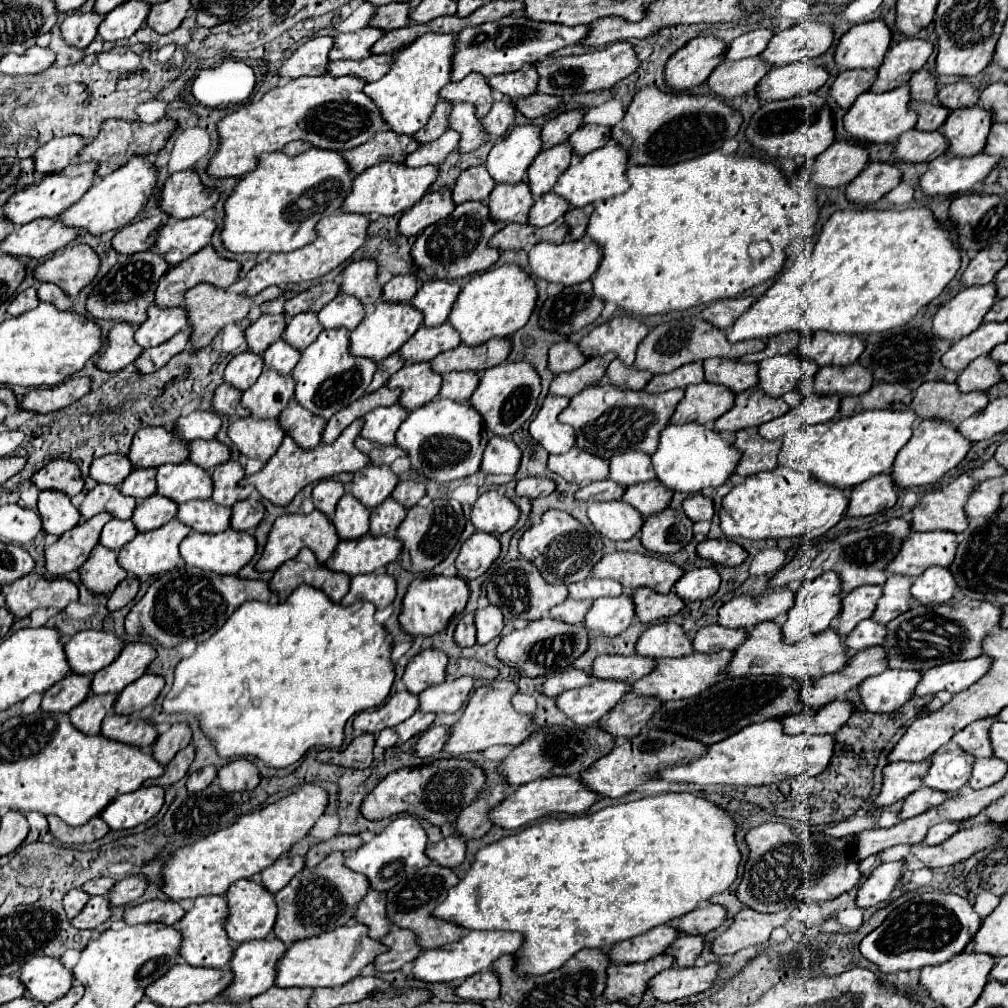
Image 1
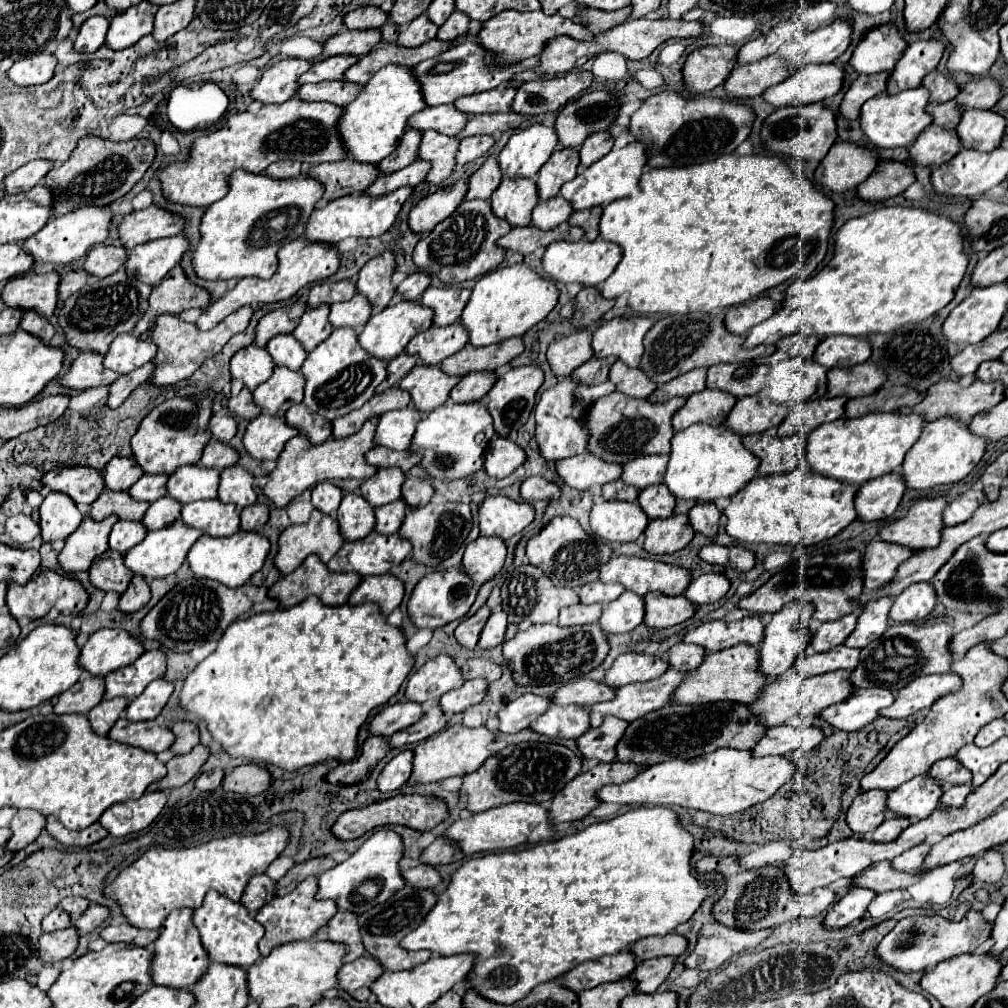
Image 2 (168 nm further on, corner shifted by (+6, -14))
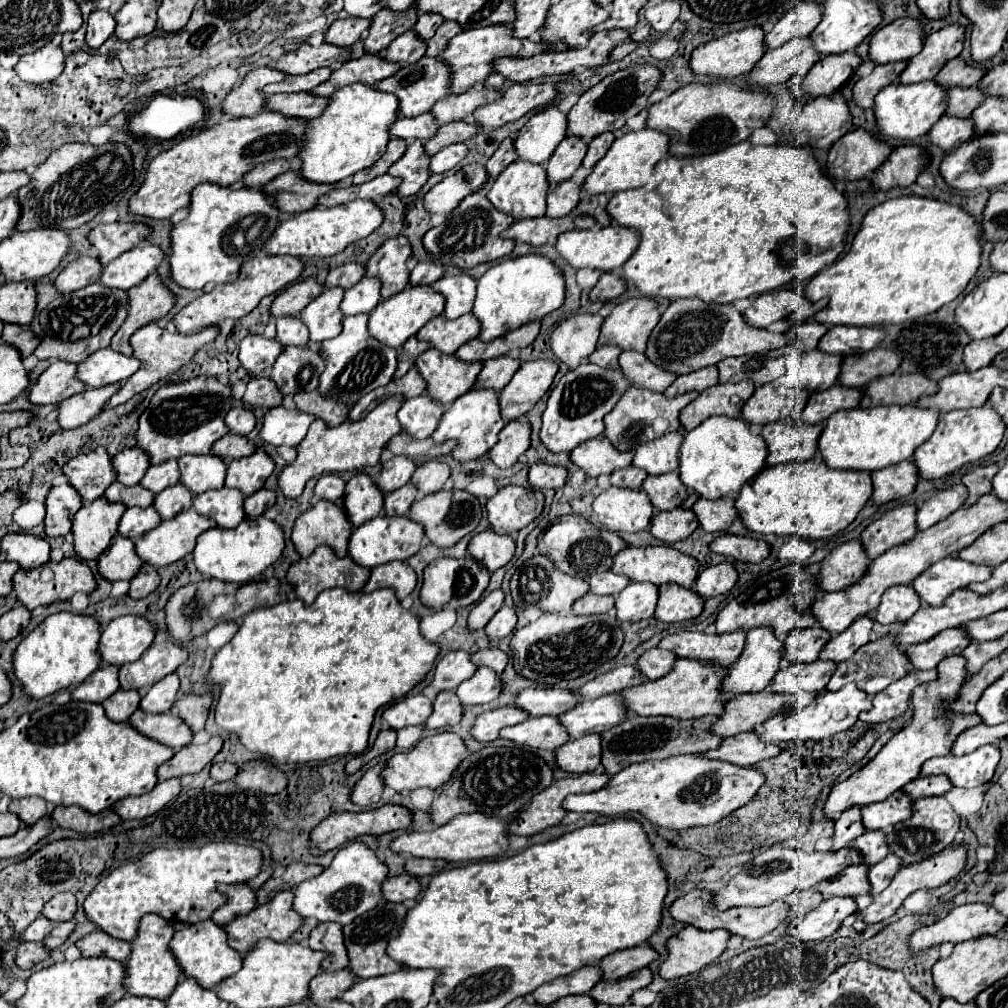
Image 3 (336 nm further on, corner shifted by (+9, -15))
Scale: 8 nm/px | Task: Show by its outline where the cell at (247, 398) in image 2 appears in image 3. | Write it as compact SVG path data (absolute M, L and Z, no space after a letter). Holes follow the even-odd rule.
M252 377L248 381L248 389L244 393L244 399L242 403L250 409L256 409L256 407L278 407L282 401L282 395L280 391L276 391L276 387L272 387L272 381L268 377Z

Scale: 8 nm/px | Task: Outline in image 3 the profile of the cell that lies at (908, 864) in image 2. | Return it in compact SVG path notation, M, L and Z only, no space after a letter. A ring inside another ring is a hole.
M888 853L880 863L872 865L870 873L868 873L868 879L872 883L872 895L882 893L890 885L896 871L900 871L902 867L904 867L902 859L898 855L894 855L894 853Z

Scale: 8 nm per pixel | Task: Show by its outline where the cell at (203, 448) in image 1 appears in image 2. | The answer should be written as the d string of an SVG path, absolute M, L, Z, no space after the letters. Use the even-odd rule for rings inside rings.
M209 442L203 450L203 456L199 460L199 466L209 466L209 468L217 468L217 470L223 470L223 468L229 468L233 464L237 464L239 460L239 452L231 446L231 444L225 444L225 442Z

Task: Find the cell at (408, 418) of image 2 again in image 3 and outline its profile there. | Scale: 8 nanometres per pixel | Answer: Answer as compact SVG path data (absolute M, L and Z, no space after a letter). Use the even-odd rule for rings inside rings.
M428 391L416 399L408 399L408 403L402 403L398 411L398 421L402 425L402 431L406 431L414 439L426 439L436 429L436 419L444 413L438 403L432 403Z

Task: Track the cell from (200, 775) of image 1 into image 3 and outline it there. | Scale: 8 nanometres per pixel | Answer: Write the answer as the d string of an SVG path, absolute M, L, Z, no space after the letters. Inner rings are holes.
M214 763L212 769L210 769L210 777L216 781L216 783L222 783L222 781L228 781L236 775L236 765L234 763Z

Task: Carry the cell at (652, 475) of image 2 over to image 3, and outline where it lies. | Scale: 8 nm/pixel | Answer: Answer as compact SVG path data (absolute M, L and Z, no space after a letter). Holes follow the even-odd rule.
M674 431L674 433L662 435L652 443L640 445L636 449L632 465L638 469L644 469L648 475L664 475L664 473L676 471L680 439L684 439L684 435Z

